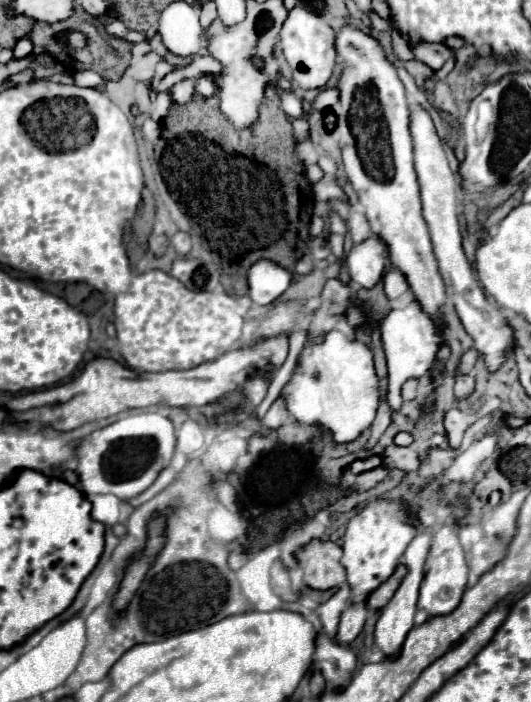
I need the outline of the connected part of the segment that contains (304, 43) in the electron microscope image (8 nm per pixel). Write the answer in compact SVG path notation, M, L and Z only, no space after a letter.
M300 4L290 10L282 32L282 52L292 68L294 80L300 84L300 88L324 88L328 78L332 76L334 64L336 64L336 48L334 48L334 30L324 22L320 14L316 14L310 6Z

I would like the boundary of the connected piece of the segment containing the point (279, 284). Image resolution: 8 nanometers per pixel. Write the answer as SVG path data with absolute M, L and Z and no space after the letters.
M262 258L248 270L248 296L254 304L272 304L292 282L292 272L274 260Z

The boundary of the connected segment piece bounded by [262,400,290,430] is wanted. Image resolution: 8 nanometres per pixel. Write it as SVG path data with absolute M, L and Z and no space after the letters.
M278 400L270 406L270 410L266 412L266 416L264 416L264 426L266 428L270 428L270 430L278 430L282 424L286 424L288 422L288 418L290 416L286 416L286 408L282 408L282 404L278 404Z

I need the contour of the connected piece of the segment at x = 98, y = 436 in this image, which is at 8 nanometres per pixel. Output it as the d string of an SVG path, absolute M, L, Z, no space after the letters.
M158 412L116 420L104 428L92 430L78 448L80 490L86 494L114 494L120 500L144 492L156 476L168 466L176 448L176 432L172 422Z

